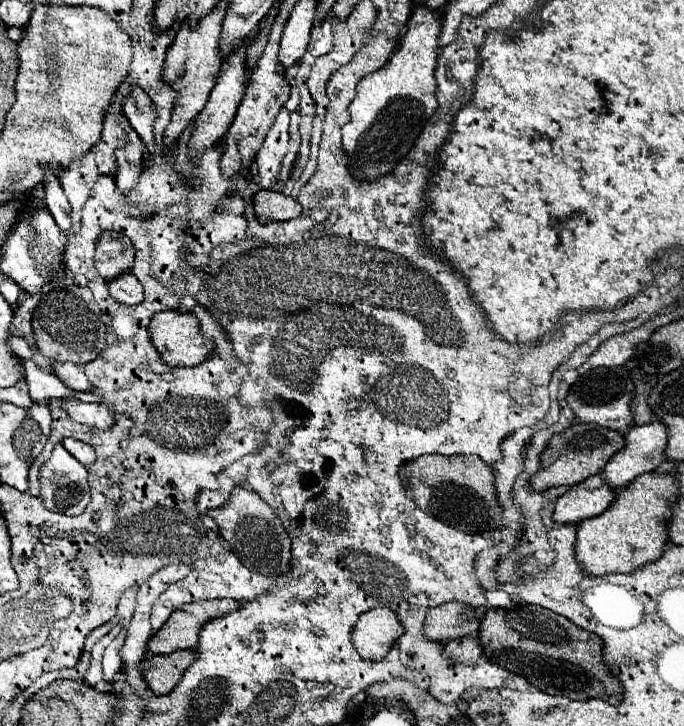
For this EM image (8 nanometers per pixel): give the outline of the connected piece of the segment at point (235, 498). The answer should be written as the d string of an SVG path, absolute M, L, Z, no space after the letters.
M235 486L231 490L229 500L213 510L207 510L207 516L211 516L217 526L219 534L225 538L231 552L251 570L261 572L265 576L277 576L289 570L289 558L291 558L291 540L277 518L277 514L267 506L253 490Z

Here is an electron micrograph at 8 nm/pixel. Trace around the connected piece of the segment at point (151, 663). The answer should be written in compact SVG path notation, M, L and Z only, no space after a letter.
M177 650L167 656L147 656L139 662L139 672L151 692L155 696L169 694L177 682L181 680L183 672L195 660L195 652L191 650Z

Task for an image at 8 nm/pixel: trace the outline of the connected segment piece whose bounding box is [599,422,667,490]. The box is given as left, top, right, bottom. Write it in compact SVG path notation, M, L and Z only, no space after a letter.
M661 422L633 426L633 430L625 434L625 446L615 456L611 456L611 460L605 464L599 476L615 490L623 488L637 476L645 472L653 472L657 466L661 466L665 462L665 454L663 454L665 448L667 448L667 428Z

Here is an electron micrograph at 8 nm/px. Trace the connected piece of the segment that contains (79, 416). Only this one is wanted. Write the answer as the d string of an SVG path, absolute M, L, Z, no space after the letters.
M69 398L67 402L63 402L63 406L67 408L69 416L81 424L95 426L101 430L105 430L113 424L113 414L101 404L85 404L85 402Z

